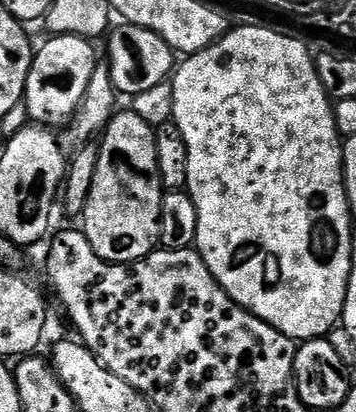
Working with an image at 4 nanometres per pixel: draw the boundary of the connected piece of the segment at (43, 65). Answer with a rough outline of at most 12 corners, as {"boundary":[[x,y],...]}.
{"boundary":[[87,37],[35,50],[22,102],[31,120],[73,120],[98,67]]}

